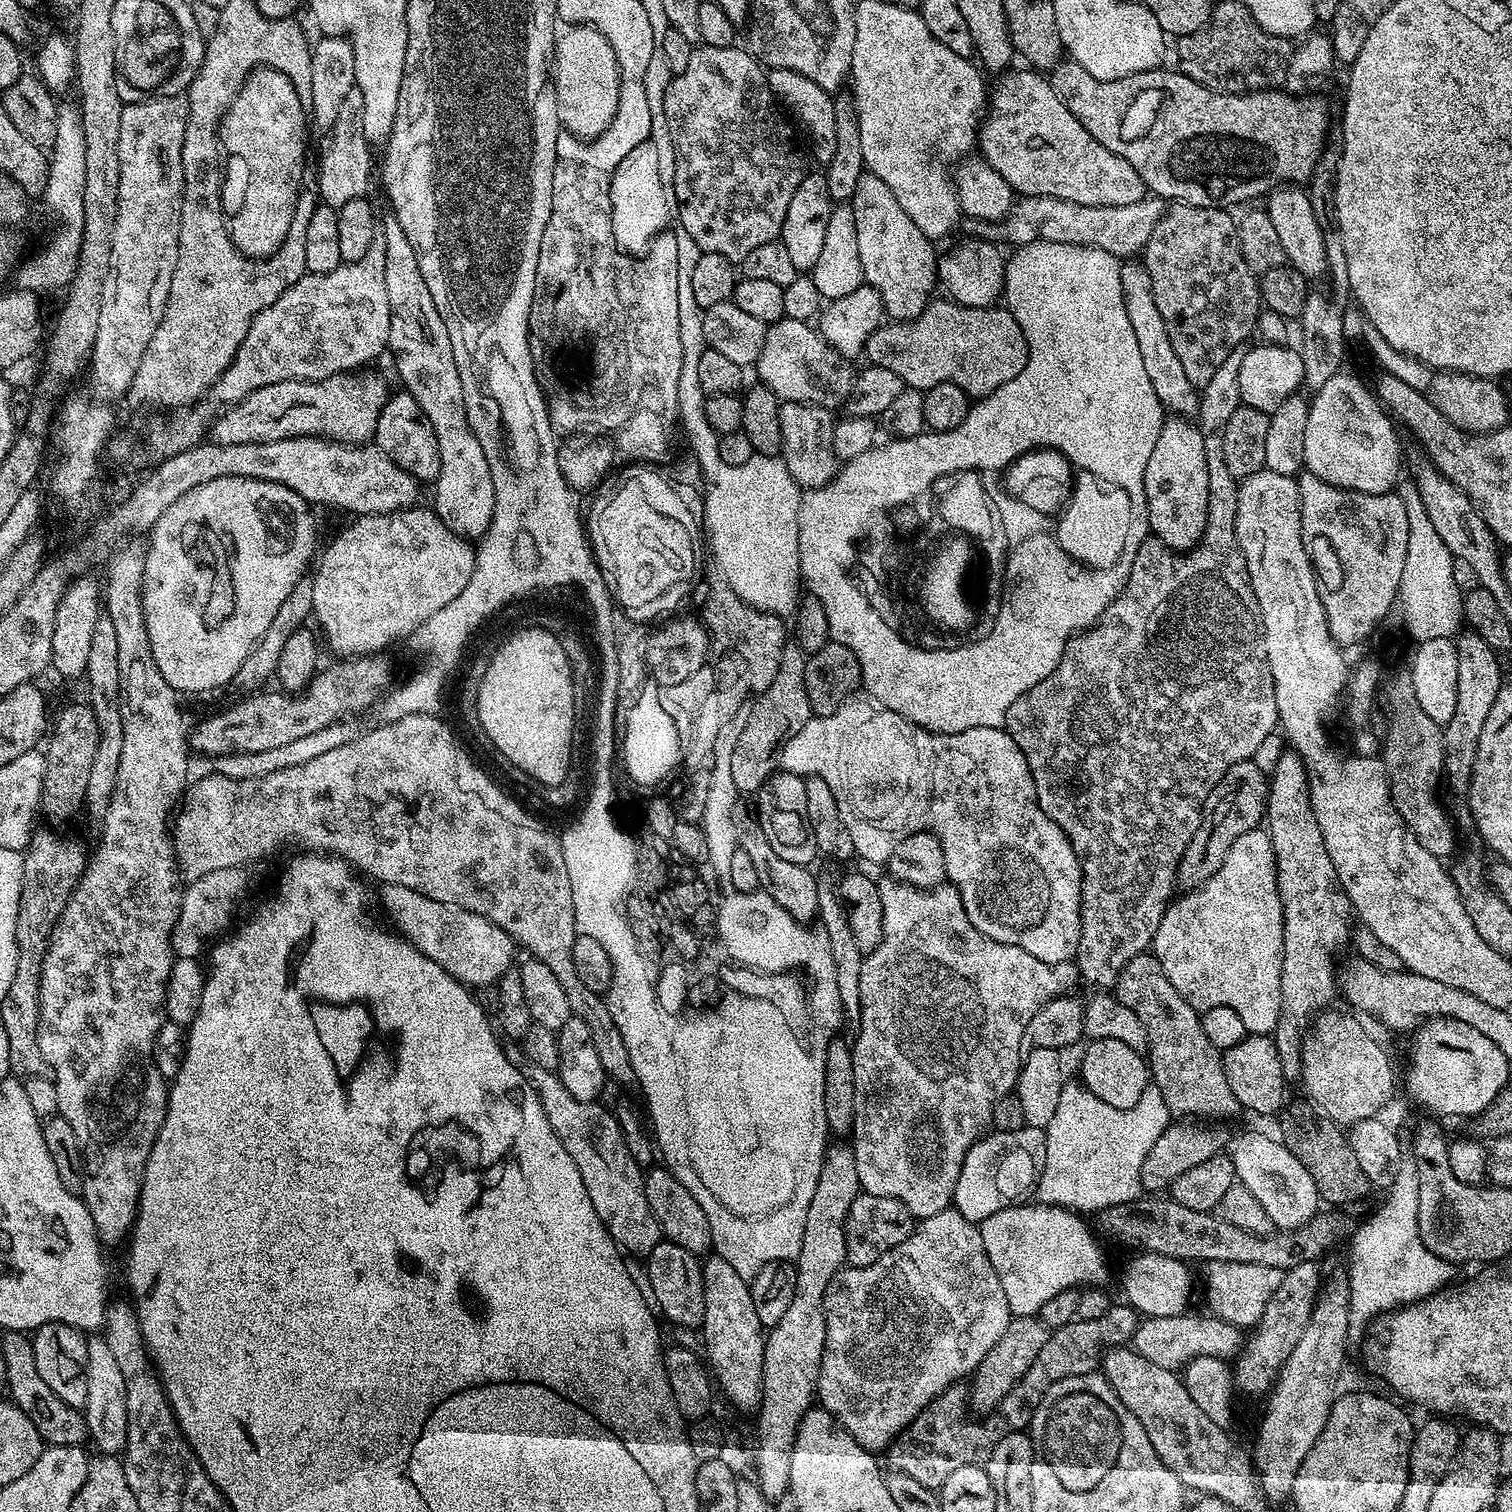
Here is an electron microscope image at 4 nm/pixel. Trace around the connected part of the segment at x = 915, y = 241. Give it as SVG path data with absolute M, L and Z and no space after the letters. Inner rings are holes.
M866 170L860 175L850 205L853 210L854 231L857 234L858 261L861 263L863 283L878 290L885 313L893 321L912 320L915 316L921 316L930 303L928 295L931 294L932 287L937 287L938 284L938 253L932 249L933 241L926 234L922 234L910 214L906 214L906 210L898 206L898 198L890 194L890 186L886 186L886 182L882 182L882 178L872 172Z

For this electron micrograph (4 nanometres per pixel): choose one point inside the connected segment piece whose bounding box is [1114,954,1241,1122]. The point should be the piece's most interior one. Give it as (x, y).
(1190, 1073)

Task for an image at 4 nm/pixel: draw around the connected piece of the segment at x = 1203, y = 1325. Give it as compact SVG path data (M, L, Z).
M1183 1314L1174 1317L1152 1317L1141 1319L1136 1327L1134 1349L1142 1358L1156 1366L1180 1370L1196 1358L1216 1358L1231 1361L1239 1357L1246 1336L1236 1325L1220 1320L1211 1314L1190 1316Z

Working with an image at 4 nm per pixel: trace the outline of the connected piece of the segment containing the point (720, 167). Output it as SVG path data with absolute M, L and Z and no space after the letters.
M709 44L693 47L690 63L686 65L686 70L682 70L682 74L672 76L668 81L668 89L664 91L664 113L668 123L668 133L672 139L674 166L676 167L674 170L674 194L682 226L686 230L686 234L690 234L690 238L694 238L694 242L701 252L722 254L733 262L744 260L746 254L750 254L750 250L758 250L758 246L762 246L766 242L780 240L780 231L784 229L786 222L786 210L790 210L790 198L794 198L794 190L798 190L798 186L806 175L804 160L800 157L799 150L796 149L795 138L792 137L792 128L780 117L779 110L781 111L781 109L770 90L765 69L751 51L741 48L740 46L719 48Z

